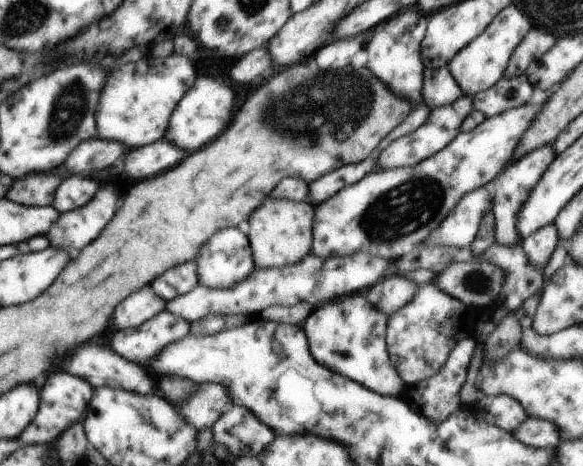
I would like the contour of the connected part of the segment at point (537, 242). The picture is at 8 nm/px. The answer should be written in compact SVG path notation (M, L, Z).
M551 224L522 238L519 245L525 253L526 262L542 274L557 240L556 228Z

